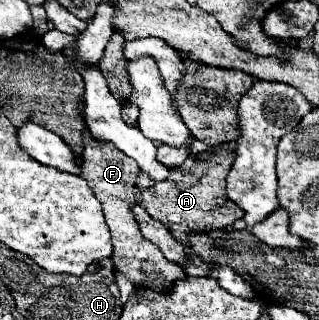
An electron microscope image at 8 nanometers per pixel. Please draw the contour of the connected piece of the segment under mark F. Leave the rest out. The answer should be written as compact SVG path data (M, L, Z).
M84 127L82 157L84 157L84 161L82 161L80 177L86 179L92 193L102 203L102 211L104 211L106 223L112 233L114 267L118 271L122 271L134 285L148 285L156 291L166 291L172 285L172 281L186 277L182 265L166 261L166 257L162 257L160 249L156 245L150 245L150 241L146 241L146 237L142 237L138 223L134 221L134 217L130 213L130 205L138 203L136 201L136 195L138 195L136 177L140 175L140 167L136 165L136 161L130 159L126 153L120 153L120 149L116 149L116 145L110 145L108 141L100 143L98 139L94 139L90 135L90 129L86 129L86 127Z

